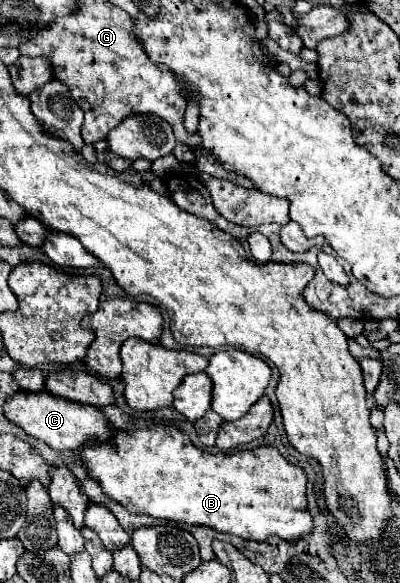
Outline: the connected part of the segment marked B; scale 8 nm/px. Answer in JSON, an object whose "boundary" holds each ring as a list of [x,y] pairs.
{"boundary":[[[157,425],[143,431],[117,431],[113,443],[93,443],[81,449],[89,475],[103,487],[103,493],[119,501],[129,513],[151,515],[167,521],[205,525],[221,533],[239,535],[249,541],[265,541],[277,535],[285,541],[301,539],[313,529],[313,517],[307,511],[305,485],[307,475],[301,467],[291,465],[275,447],[241,449],[233,453],[211,455],[191,443],[191,439],[169,425]]]}

